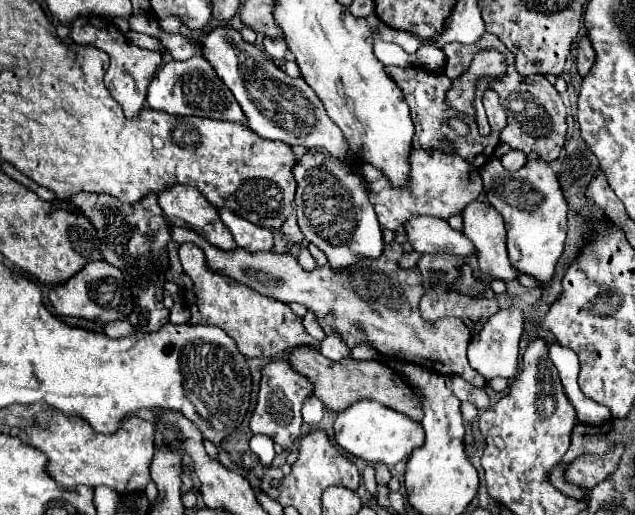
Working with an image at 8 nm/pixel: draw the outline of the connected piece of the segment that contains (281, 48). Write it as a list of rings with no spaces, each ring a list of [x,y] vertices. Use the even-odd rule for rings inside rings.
[[[264,38],[264,50],[268,52],[270,58],[284,60],[284,56],[286,56],[286,42],[284,40],[274,40],[274,38]]]

